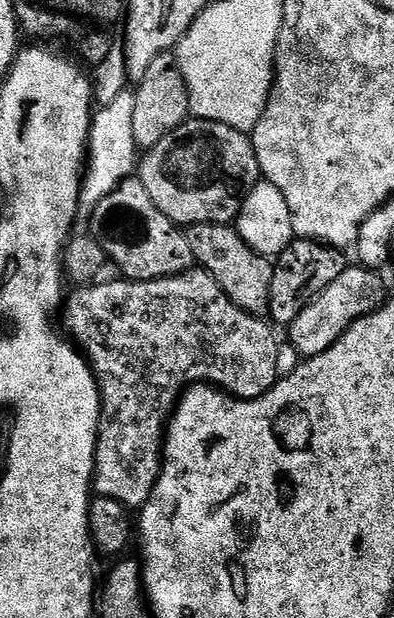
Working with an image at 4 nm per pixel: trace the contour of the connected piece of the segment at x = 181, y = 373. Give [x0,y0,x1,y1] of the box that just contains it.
[62,268,280,512]

